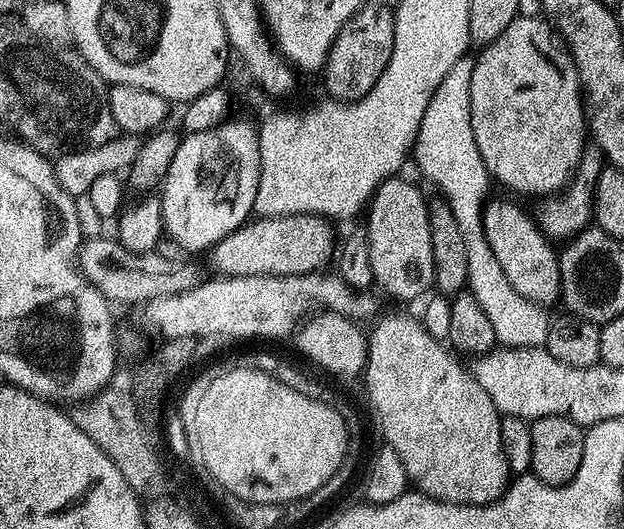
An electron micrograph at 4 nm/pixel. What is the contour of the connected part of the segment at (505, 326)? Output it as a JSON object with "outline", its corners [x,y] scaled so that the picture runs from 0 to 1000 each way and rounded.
{"outline":[[[748,106],[731,113],[718,144],[705,151],[705,166],[692,174],[692,189],[686,189],[686,206],[679,210],[679,227],[673,227],[673,250],[663,267],[660,306],[689,344],[697,344],[708,357],[707,372],[724,393],[724,408],[731,408],[731,423],[737,423],[737,439],[744,444],[744,463],[750,467],[750,529],[752,554],[769,567],[769,582],[782,595],[788,612],[788,628],[795,628],[798,647],[813,654],[869,654],[878,635],[883,603],[875,601],[877,588],[870,580],[853,575],[853,567],[840,567],[821,537],[814,537],[814,522],[808,522],[808,507],[801,507],[795,484],[788,484],[788,469],[776,446],[772,397],[787,372],[788,338],[776,310],[776,295],[769,295],[769,280],[763,280],[763,257],[756,257],[756,129],[760,110]]]}

